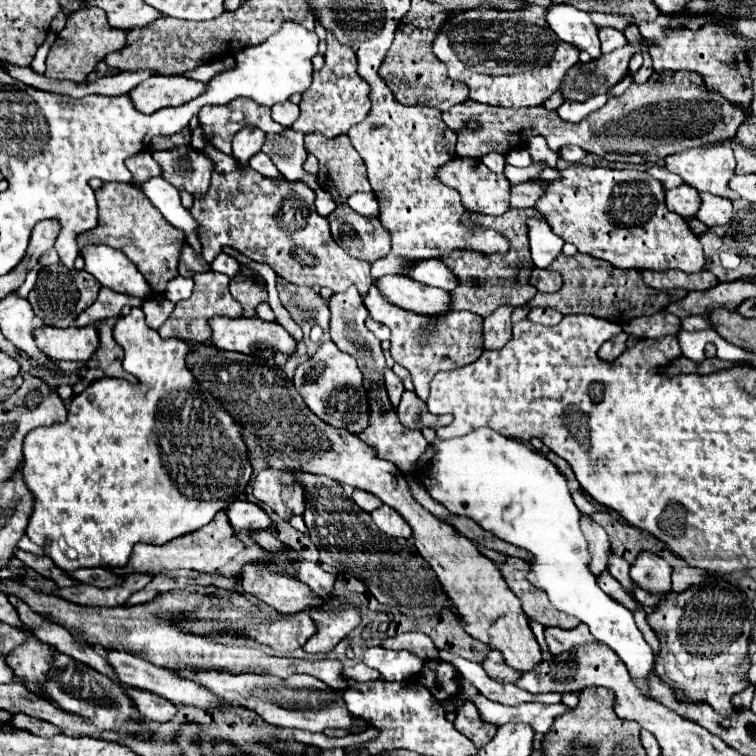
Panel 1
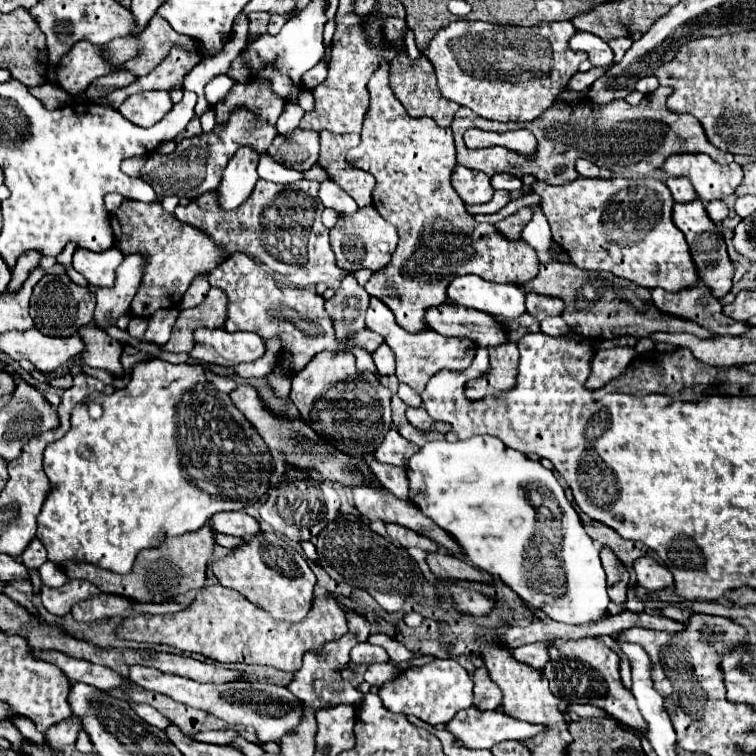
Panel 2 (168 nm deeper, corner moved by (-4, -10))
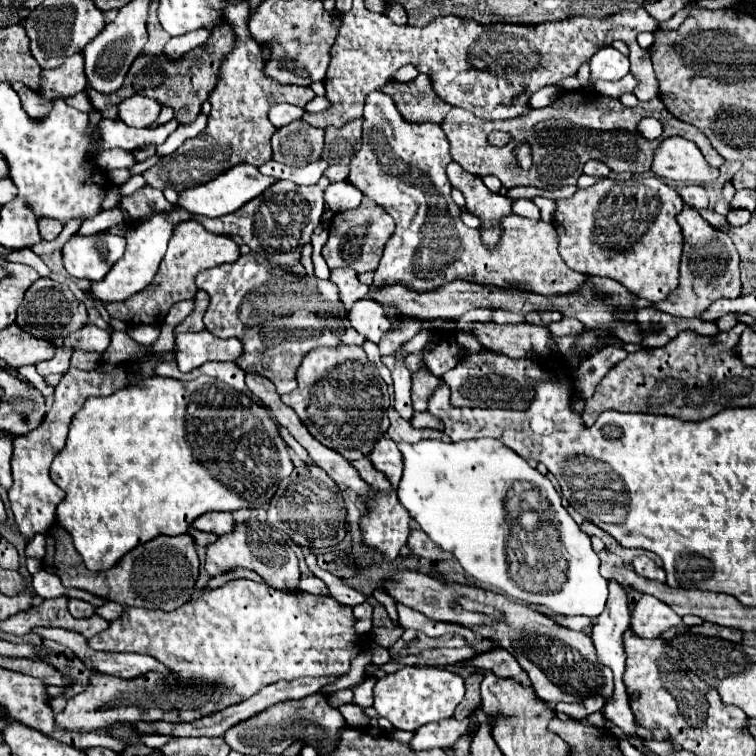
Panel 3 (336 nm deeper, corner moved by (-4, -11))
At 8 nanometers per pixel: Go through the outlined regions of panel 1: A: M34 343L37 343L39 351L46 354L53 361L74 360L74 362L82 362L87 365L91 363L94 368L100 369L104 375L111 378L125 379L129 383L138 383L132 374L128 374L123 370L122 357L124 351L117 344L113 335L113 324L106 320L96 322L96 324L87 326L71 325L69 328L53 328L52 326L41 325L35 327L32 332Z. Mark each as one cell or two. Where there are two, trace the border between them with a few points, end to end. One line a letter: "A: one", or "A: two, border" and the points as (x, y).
A: two, border (93, 325), (98, 336), (98, 345), (92, 354), (91, 362)

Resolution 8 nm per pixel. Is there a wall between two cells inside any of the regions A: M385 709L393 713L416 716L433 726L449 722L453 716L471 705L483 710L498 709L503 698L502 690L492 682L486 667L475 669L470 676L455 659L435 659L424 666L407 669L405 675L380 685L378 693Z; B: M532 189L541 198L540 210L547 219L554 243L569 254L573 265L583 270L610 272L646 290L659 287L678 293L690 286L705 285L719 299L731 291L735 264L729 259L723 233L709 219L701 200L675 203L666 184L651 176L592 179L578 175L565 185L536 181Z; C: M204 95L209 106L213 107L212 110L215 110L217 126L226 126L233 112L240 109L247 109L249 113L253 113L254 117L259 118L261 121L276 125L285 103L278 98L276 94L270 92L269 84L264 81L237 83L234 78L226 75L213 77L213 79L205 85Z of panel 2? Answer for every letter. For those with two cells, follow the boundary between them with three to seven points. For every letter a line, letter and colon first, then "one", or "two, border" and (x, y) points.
A: two, border (471, 676), (473, 683), (472, 704)
B: two, border (676, 203), (671, 208), (671, 219), (684, 235), (693, 264), (696, 267), (698, 284)
C: two, border (238, 83), (226, 96), (213, 107)

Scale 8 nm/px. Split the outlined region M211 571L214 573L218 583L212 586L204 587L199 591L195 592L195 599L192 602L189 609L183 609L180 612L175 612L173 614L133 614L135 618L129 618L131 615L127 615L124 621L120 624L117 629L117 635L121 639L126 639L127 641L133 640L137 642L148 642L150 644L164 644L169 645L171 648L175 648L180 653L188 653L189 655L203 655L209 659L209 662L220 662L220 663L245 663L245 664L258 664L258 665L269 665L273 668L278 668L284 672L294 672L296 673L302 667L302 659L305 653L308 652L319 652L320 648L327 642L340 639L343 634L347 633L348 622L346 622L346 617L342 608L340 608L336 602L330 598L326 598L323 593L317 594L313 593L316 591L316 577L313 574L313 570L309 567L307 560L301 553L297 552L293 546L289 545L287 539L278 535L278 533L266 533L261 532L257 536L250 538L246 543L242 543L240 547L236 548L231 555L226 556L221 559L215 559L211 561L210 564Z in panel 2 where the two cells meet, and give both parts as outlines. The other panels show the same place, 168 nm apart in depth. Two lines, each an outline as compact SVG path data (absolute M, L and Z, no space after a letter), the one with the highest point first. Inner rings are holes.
M261 532L242 543L231 555L215 559L210 564L218 584L232 588L261 607L273 619L299 623L313 607L316 592L316 577L307 560L287 539L278 533Z
M216 583L212 586L204 587L195 592L195 599L189 609L183 609L173 614L133 614L135 618L127 615L117 629L117 635L127 641L148 642L150 644L164 644L175 648L180 653L189 655L203 655L209 662L220 663L245 663L269 665L284 672L296 673L302 667L302 659L305 653L319 652L320 648L327 642L340 639L347 633L348 622L342 608L330 598L326 598L323 593L314 597L313 607L307 613L307 617L299 623L289 623L273 619L267 612L249 602L249 599L239 594L232 588L221 586Z

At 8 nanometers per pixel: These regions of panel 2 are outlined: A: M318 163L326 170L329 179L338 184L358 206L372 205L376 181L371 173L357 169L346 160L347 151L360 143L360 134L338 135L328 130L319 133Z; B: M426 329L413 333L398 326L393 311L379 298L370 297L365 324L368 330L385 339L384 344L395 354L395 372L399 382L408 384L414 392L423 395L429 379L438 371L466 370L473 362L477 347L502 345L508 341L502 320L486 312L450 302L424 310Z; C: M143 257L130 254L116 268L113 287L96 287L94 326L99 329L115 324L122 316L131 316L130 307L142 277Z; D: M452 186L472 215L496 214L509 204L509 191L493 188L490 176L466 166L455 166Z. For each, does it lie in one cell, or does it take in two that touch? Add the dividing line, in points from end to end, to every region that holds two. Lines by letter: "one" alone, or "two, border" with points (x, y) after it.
A: one
B: two, border (426, 329), (432, 329), (446, 336), (468, 337), (477, 346)
C: one
D: two, border (495, 191), (489, 201), (482, 204), (466, 205)

